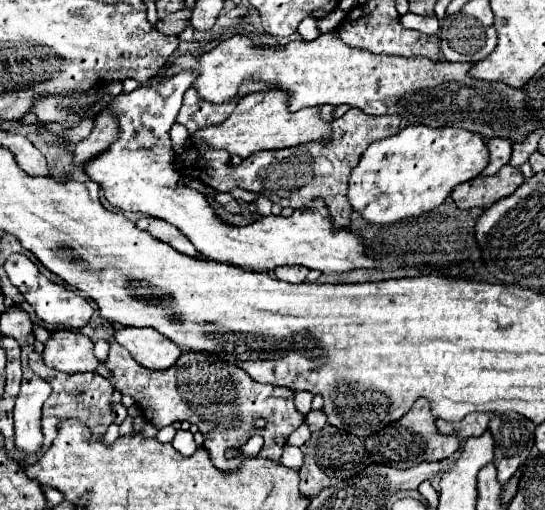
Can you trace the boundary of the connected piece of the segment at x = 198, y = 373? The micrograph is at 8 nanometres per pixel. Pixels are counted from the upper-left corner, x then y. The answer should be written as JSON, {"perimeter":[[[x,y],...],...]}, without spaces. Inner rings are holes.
{"perimeter":[[[94,317],[92,323],[80,329],[80,333],[90,337],[92,341],[106,339],[110,343],[110,355],[104,361],[104,365],[112,373],[110,379],[114,383],[114,389],[120,391],[122,395],[134,397],[136,405],[142,409],[142,415],[148,423],[152,423],[158,429],[172,425],[176,421],[190,421],[198,425],[200,433],[206,437],[204,447],[210,451],[212,463],[218,469],[228,469],[228,471],[238,469],[240,461],[228,461],[224,453],[230,447],[238,449],[254,433],[264,437],[264,447],[260,451],[260,457],[278,461],[288,435],[304,421],[304,415],[294,407],[294,391],[286,387],[256,383],[250,379],[246,371],[222,361],[214,353],[186,351],[170,369],[148,371],[140,363],[136,363],[124,347],[116,343],[114,327],[108,321],[102,323],[102,319]],[[256,417],[264,417],[268,421],[266,427],[258,429],[254,425]]]}

